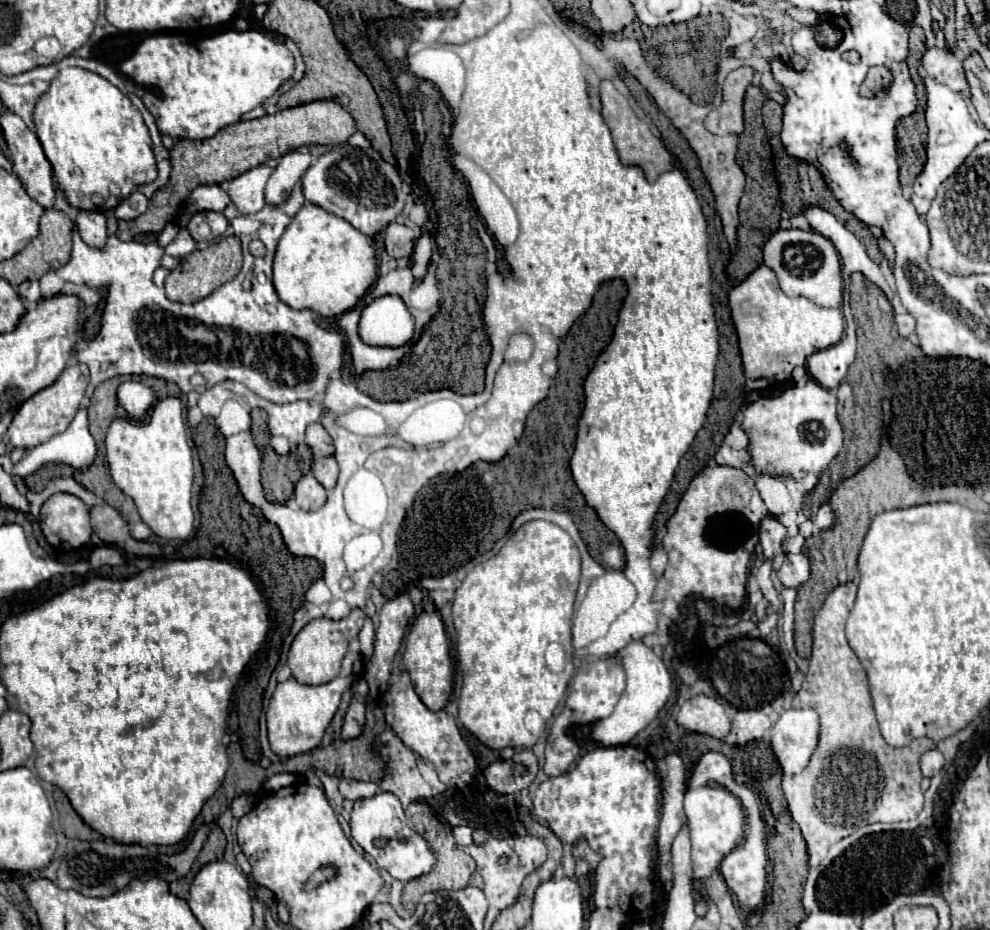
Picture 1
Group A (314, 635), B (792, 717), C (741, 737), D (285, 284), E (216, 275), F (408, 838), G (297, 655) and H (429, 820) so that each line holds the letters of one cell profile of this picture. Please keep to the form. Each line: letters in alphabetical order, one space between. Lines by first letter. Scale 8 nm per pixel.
A G
B
C
D
E
F
H

